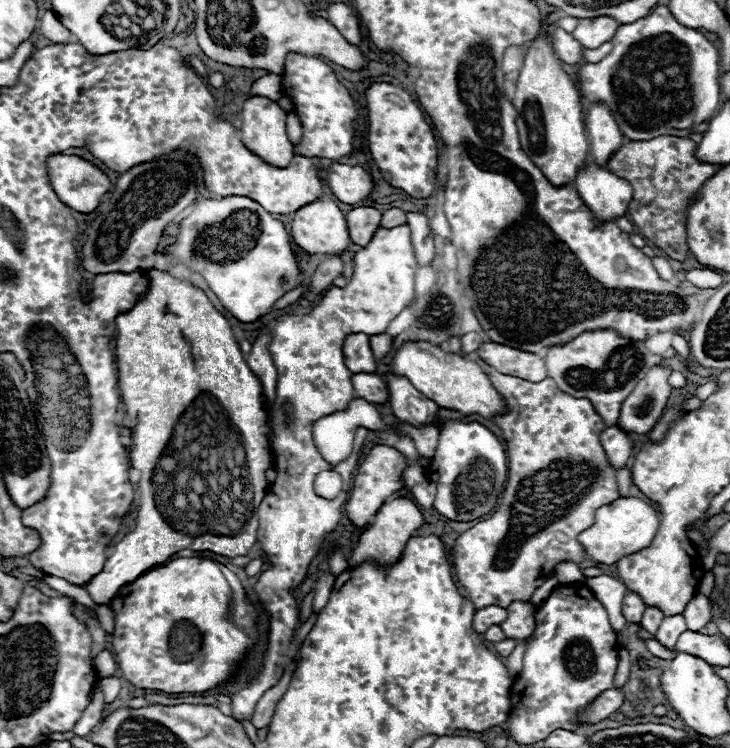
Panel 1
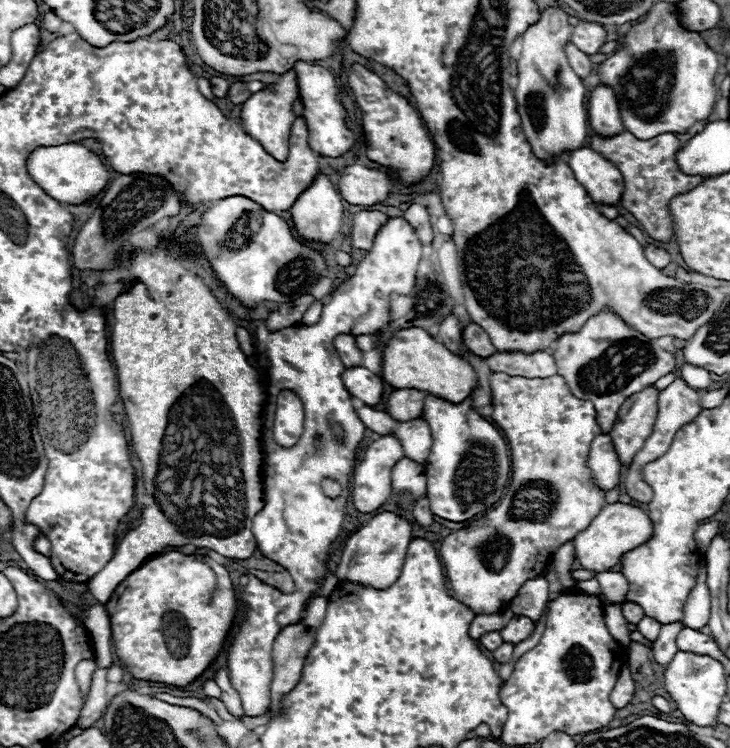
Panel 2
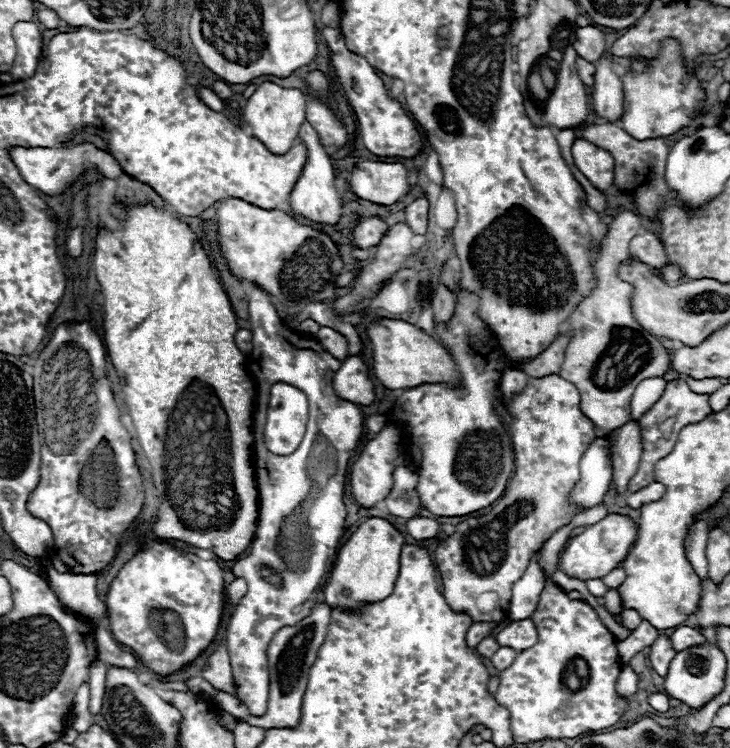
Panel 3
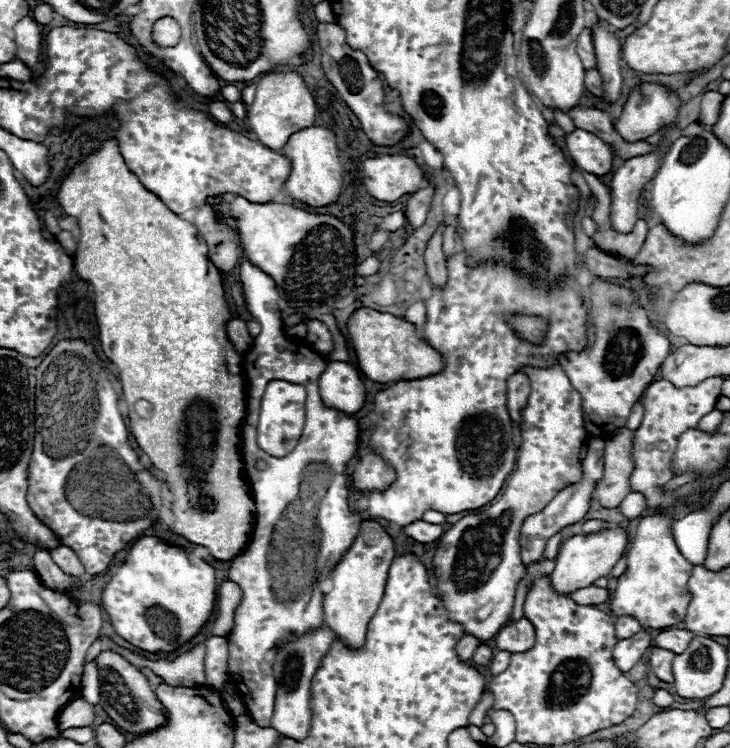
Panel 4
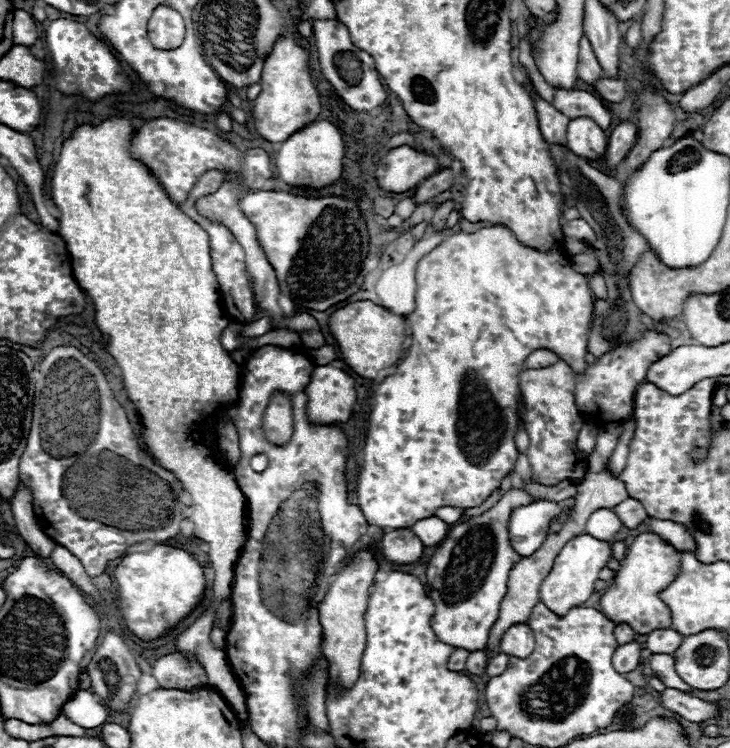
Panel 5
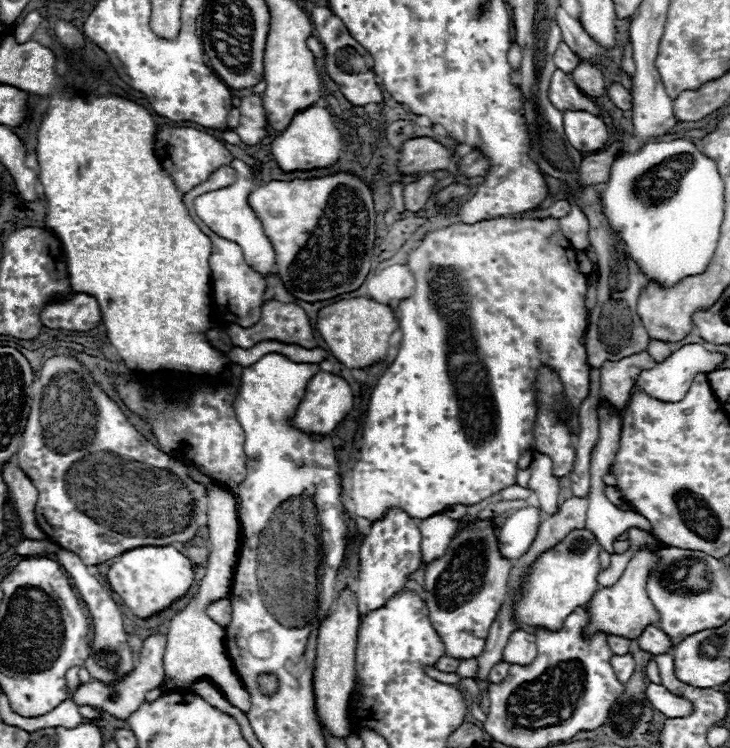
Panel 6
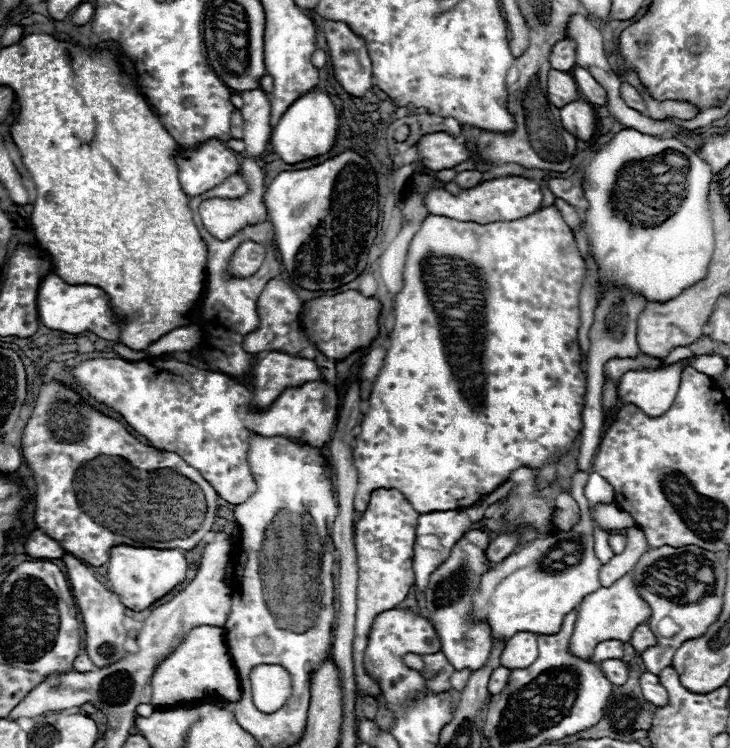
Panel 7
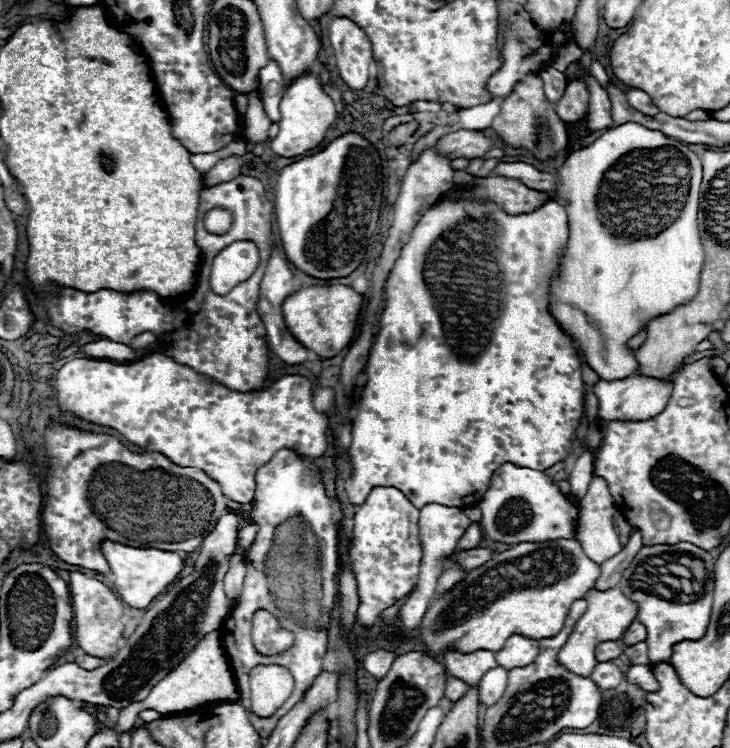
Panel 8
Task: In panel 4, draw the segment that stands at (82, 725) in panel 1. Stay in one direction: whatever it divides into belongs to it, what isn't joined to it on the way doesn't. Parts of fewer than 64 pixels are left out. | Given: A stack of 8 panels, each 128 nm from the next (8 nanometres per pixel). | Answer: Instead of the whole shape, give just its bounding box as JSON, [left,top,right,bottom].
[82,662,100,704]

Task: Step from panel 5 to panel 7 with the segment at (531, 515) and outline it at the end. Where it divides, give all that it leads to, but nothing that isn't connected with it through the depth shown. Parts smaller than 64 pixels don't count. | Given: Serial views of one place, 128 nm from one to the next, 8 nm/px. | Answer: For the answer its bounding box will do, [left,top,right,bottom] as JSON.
[486,532,518,564]

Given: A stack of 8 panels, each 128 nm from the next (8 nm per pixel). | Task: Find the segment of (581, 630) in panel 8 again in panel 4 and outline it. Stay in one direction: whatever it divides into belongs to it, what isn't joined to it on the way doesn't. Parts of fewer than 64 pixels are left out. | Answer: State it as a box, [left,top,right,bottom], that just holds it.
[608,514,692,628]

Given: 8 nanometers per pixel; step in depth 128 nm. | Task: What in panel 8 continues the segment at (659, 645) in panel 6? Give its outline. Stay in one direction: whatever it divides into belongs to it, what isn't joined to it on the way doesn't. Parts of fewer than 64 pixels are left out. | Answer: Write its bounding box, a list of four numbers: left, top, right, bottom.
[622,622,646,646]

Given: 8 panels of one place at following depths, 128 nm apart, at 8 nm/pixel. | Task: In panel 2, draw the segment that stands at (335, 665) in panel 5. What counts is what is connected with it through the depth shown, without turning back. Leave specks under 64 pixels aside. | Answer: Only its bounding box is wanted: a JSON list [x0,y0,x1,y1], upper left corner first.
[336,512,412,588]

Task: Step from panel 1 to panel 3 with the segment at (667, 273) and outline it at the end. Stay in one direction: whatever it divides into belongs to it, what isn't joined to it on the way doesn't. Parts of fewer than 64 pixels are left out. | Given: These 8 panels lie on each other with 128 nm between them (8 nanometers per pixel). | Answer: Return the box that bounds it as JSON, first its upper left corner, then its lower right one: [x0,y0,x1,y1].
[630,232,666,268]

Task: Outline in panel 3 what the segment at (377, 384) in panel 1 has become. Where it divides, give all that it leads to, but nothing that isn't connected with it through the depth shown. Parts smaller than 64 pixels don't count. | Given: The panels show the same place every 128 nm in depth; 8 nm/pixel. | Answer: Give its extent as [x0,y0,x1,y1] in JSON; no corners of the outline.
[332,356,374,406]

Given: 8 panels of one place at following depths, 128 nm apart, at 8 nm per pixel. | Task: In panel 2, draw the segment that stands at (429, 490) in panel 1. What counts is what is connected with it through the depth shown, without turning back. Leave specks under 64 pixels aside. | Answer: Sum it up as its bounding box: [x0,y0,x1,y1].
[414,498,432,528]

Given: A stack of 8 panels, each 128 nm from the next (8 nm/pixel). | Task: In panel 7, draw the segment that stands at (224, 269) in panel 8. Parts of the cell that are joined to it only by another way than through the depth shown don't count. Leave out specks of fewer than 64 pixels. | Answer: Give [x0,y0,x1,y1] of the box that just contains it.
[228,240,266,278]

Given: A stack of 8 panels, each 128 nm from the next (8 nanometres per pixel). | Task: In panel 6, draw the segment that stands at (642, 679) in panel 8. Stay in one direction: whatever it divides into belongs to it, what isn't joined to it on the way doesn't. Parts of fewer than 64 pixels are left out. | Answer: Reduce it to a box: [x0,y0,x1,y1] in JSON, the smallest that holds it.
[646,684,692,718]

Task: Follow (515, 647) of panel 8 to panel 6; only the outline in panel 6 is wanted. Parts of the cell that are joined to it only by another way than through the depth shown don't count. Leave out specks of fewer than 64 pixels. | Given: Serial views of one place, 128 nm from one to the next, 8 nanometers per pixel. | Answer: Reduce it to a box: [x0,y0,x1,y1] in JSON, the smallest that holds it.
[504,630,536,664]

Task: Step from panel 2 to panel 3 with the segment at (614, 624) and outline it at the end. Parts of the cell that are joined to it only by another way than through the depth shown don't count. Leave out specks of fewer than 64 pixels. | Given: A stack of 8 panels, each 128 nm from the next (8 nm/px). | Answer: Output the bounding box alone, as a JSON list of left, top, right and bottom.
[604,590,622,614]

